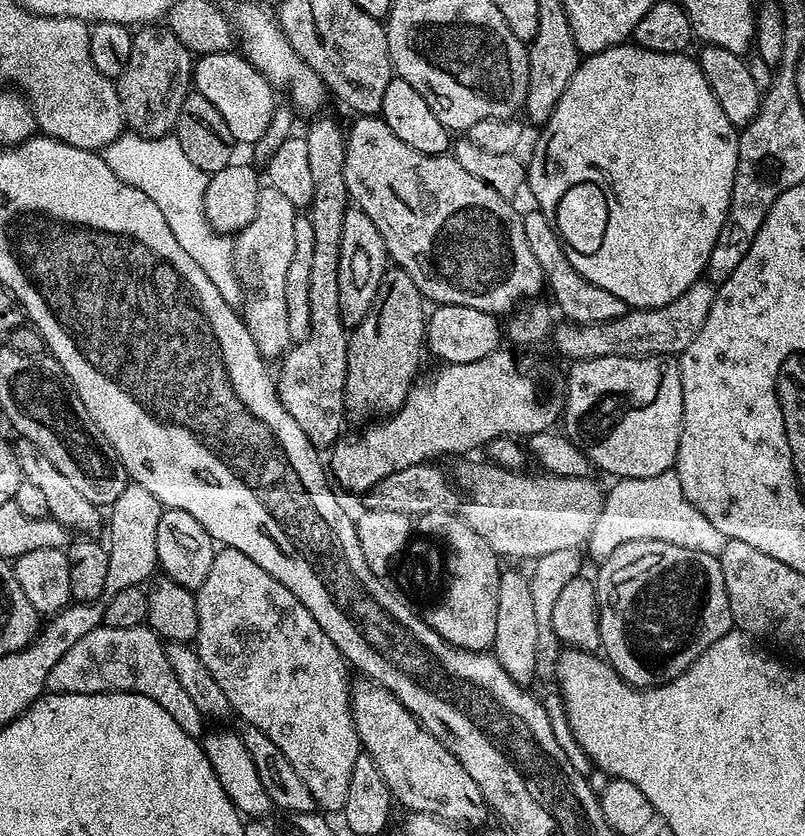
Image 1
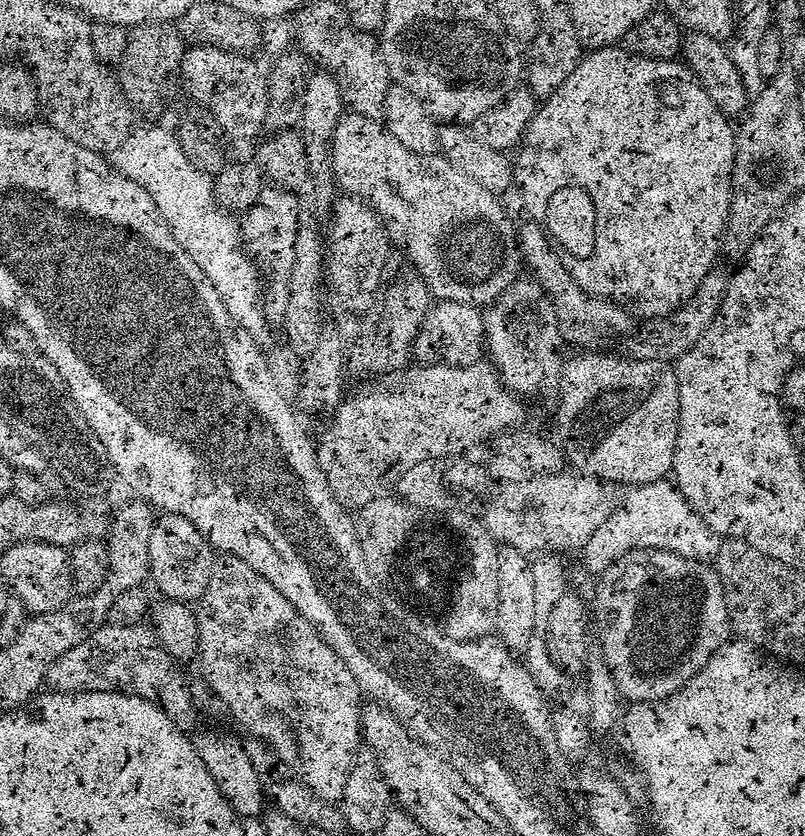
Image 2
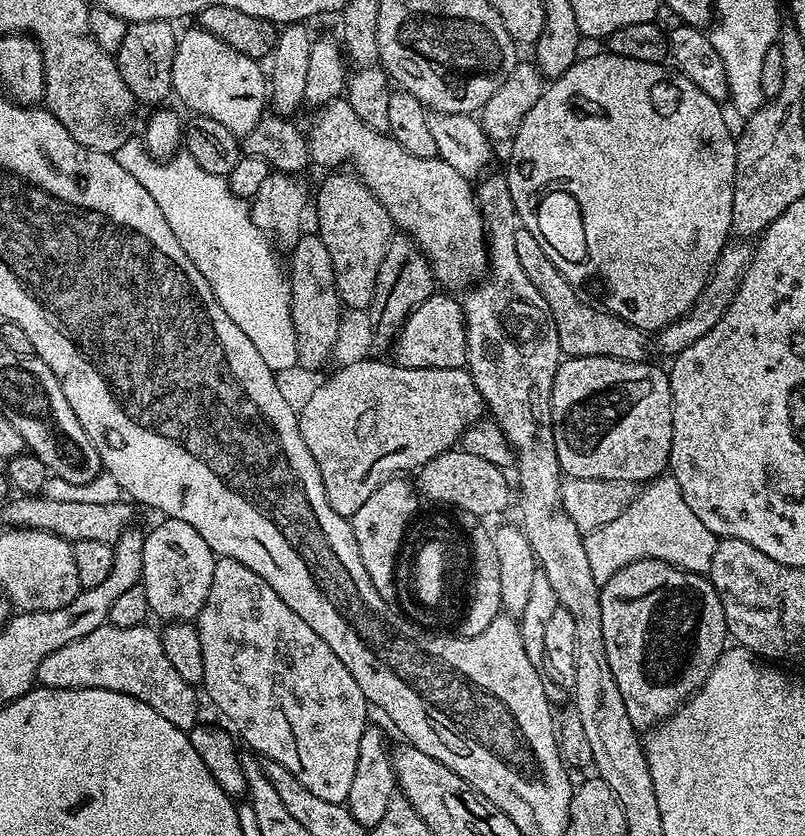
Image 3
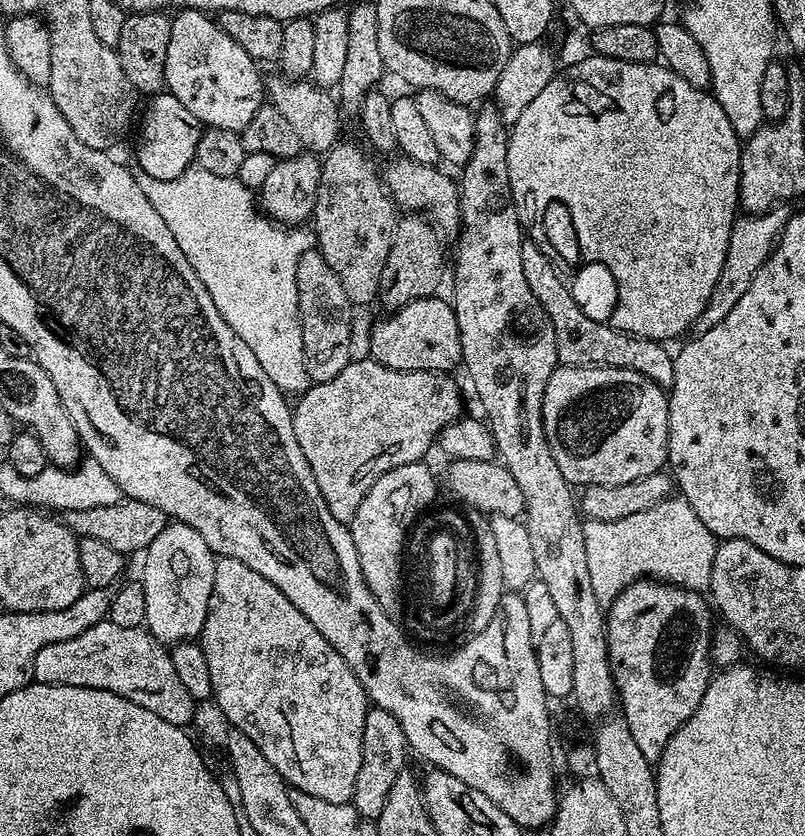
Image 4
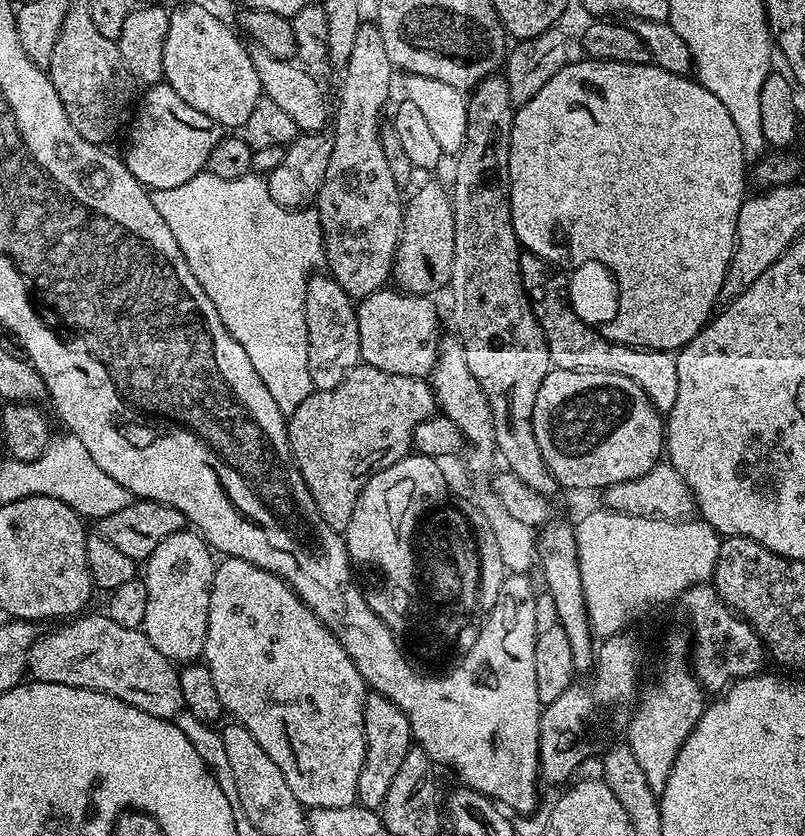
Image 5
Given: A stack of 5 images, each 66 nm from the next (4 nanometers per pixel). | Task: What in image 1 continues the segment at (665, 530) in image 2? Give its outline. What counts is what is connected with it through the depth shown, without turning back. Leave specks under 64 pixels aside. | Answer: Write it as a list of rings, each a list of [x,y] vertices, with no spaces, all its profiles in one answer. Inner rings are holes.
[[[675,470],[654,474],[654,478],[617,479],[613,484],[616,485],[612,489],[607,489],[594,530],[588,535],[586,552],[596,562],[604,561],[628,540],[674,542],[674,546],[686,546],[686,550],[702,550],[702,554],[719,557],[726,539],[722,530],[682,494],[682,482],[678,482]]]

